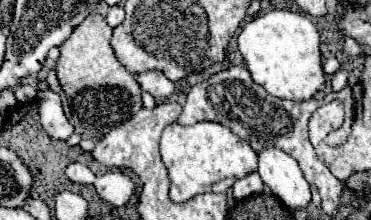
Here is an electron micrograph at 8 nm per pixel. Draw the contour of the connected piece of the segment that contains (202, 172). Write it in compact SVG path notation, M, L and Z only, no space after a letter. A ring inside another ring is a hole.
M218 122L166 126L160 140L160 154L168 170L172 202L188 202L196 194L206 192L226 192L238 178L254 172L258 166L258 154L248 146L248 142Z

